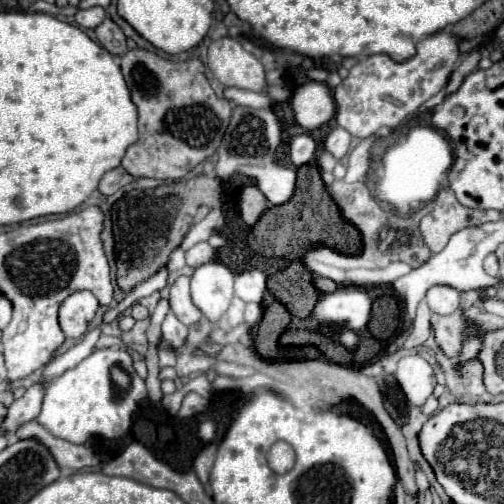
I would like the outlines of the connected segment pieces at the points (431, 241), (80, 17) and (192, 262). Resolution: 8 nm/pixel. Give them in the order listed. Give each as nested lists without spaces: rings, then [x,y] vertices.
[[[443,189],[433,199],[435,209],[425,215],[419,223],[421,235],[425,245],[431,249],[431,253],[437,253],[445,247],[449,237],[457,233],[459,229],[471,227],[471,225],[483,225],[487,221],[501,219],[499,211],[481,211],[481,209],[469,209],[461,203],[457,203],[457,197],[451,189]]]
[[[91,7],[75,15],[77,25],[81,25],[83,29],[97,29],[103,23],[103,19],[105,19],[105,9],[101,7]]]
[[[197,243],[185,253],[185,257],[187,257],[187,265],[195,269],[203,263],[209,263],[209,261],[217,259],[217,251],[209,243]]]

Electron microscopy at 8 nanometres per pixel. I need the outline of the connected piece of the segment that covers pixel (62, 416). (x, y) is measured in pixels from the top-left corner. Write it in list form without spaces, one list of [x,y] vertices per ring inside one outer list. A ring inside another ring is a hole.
[[[95,349],[75,369],[69,369],[49,383],[37,421],[51,435],[69,443],[85,443],[89,435],[119,439],[131,429],[131,415],[143,401],[149,401],[149,391],[145,381],[135,373],[129,353],[121,349]],[[113,369],[127,373],[131,385],[123,389],[113,383]]]

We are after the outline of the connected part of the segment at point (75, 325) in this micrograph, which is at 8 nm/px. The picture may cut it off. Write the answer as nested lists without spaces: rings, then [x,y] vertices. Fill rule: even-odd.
[[[77,291],[69,295],[59,309],[59,325],[71,339],[85,335],[89,321],[95,317],[99,303],[91,291]]]

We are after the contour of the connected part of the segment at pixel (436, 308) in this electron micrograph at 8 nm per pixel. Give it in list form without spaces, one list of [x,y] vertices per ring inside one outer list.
[[[437,285],[437,287],[431,287],[425,295],[425,301],[427,305],[431,307],[433,313],[439,313],[439,315],[451,315],[453,311],[459,309],[459,291],[453,289],[453,287],[445,287],[445,285]]]

